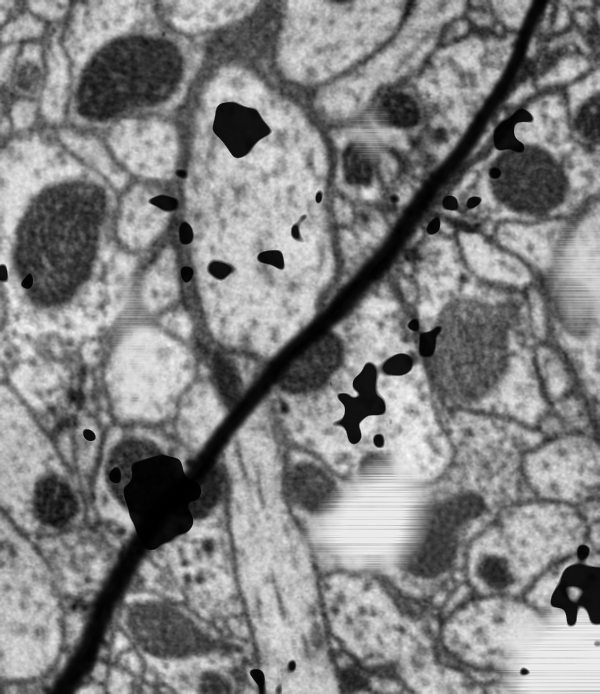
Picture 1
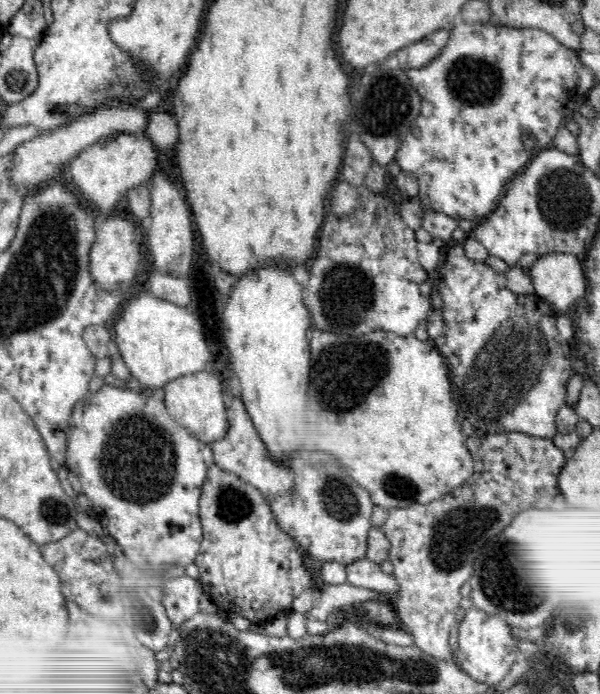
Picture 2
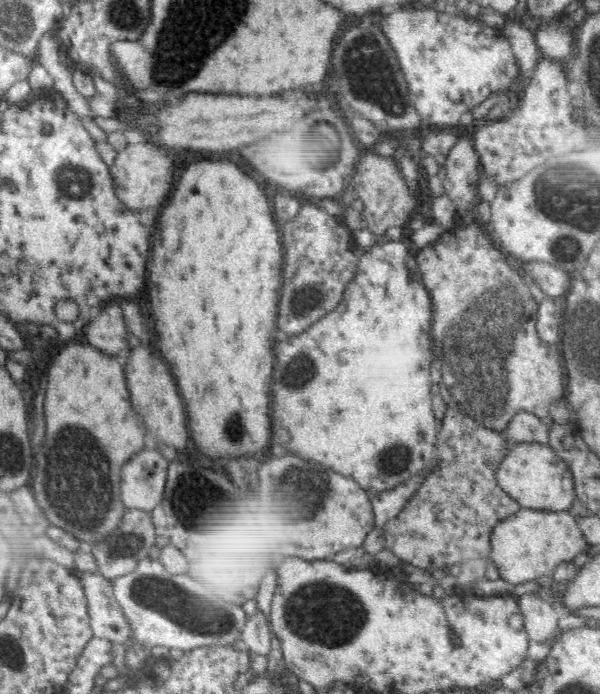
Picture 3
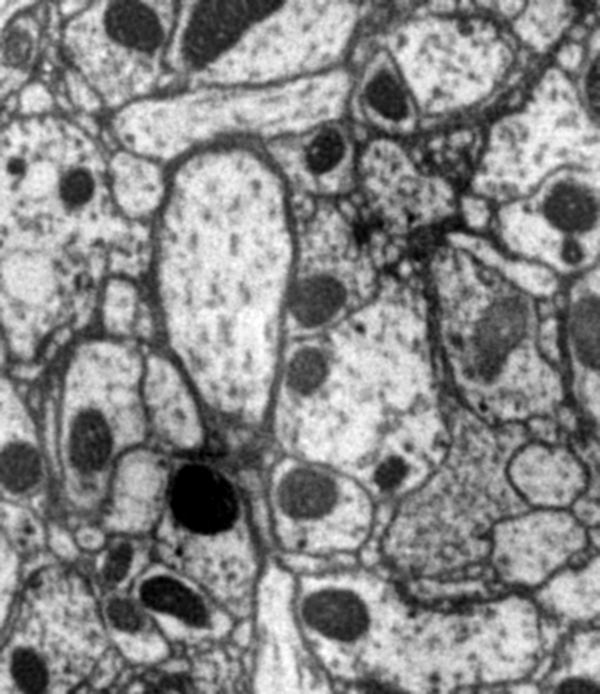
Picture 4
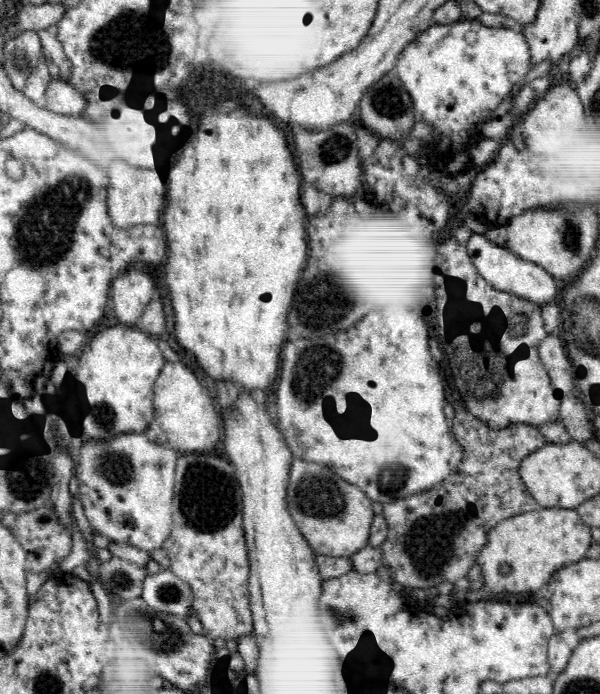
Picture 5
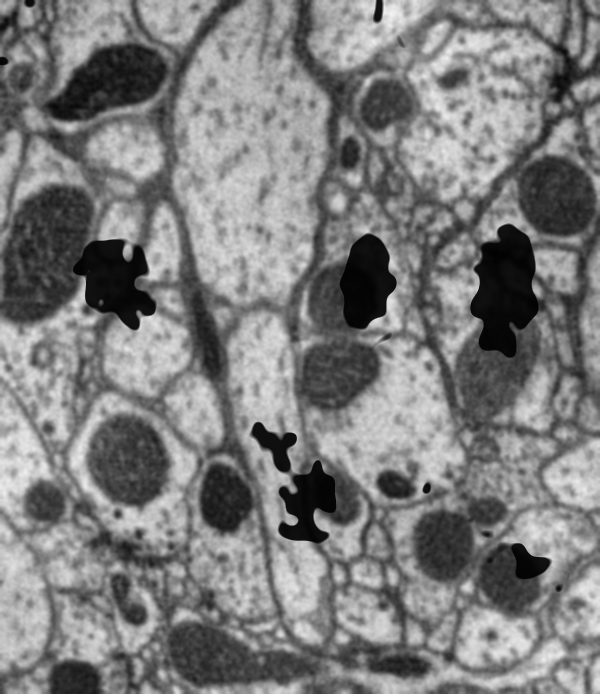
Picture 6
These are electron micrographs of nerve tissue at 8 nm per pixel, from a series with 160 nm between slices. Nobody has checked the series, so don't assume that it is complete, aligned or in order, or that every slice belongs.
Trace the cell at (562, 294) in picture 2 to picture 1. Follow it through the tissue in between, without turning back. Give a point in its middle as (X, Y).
(538, 244)

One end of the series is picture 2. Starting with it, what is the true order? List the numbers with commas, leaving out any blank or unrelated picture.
2, 6, 1, 5, 4, 3

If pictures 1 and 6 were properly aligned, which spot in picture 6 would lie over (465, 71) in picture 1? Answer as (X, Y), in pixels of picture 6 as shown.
(452, 62)

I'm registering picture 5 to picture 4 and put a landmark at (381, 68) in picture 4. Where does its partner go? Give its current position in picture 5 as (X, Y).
(381, 68)

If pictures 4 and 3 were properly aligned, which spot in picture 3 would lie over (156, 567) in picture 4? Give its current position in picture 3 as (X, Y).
(156, 567)

